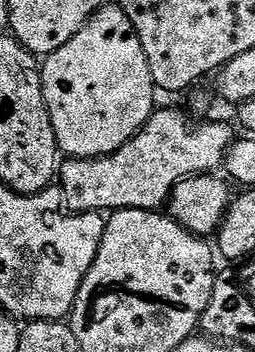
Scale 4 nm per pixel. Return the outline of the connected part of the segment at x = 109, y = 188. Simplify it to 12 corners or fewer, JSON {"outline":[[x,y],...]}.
{"outline":[[157,109],[117,153],[68,158],[72,212],[159,211],[215,173],[223,123]]}

